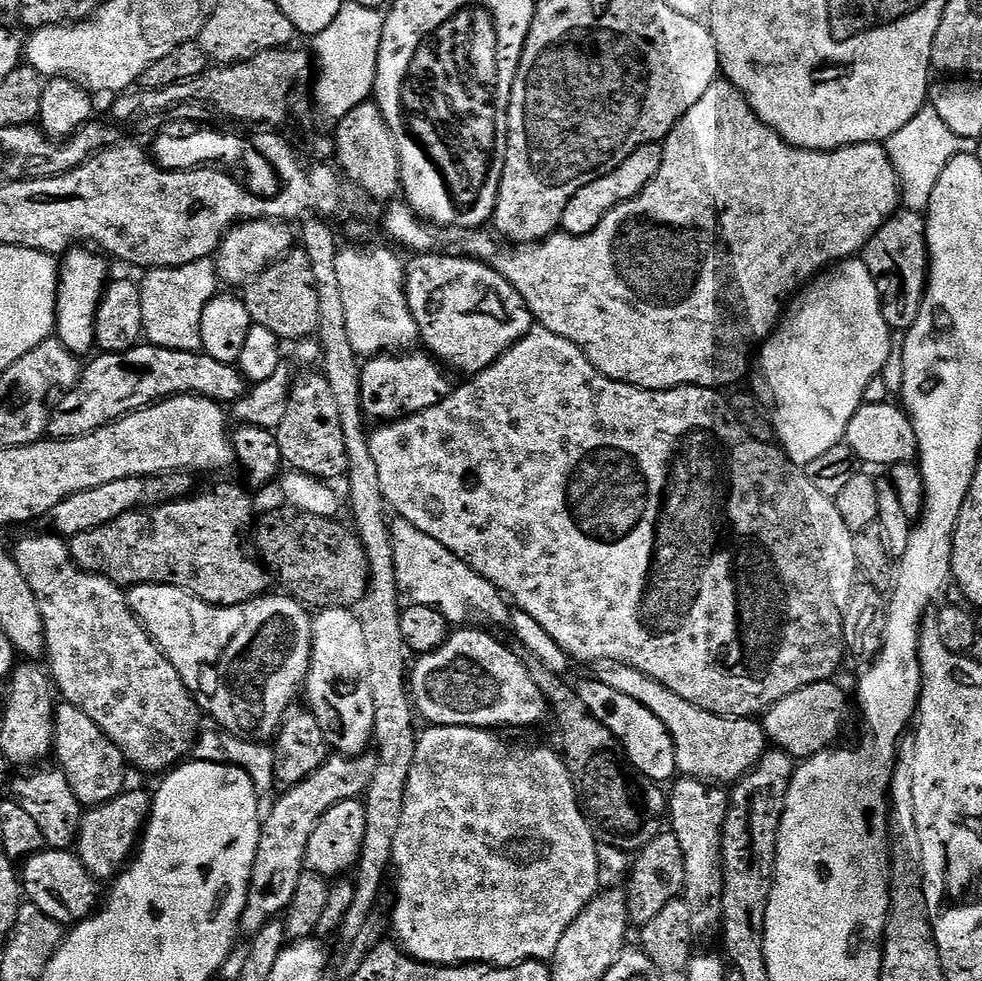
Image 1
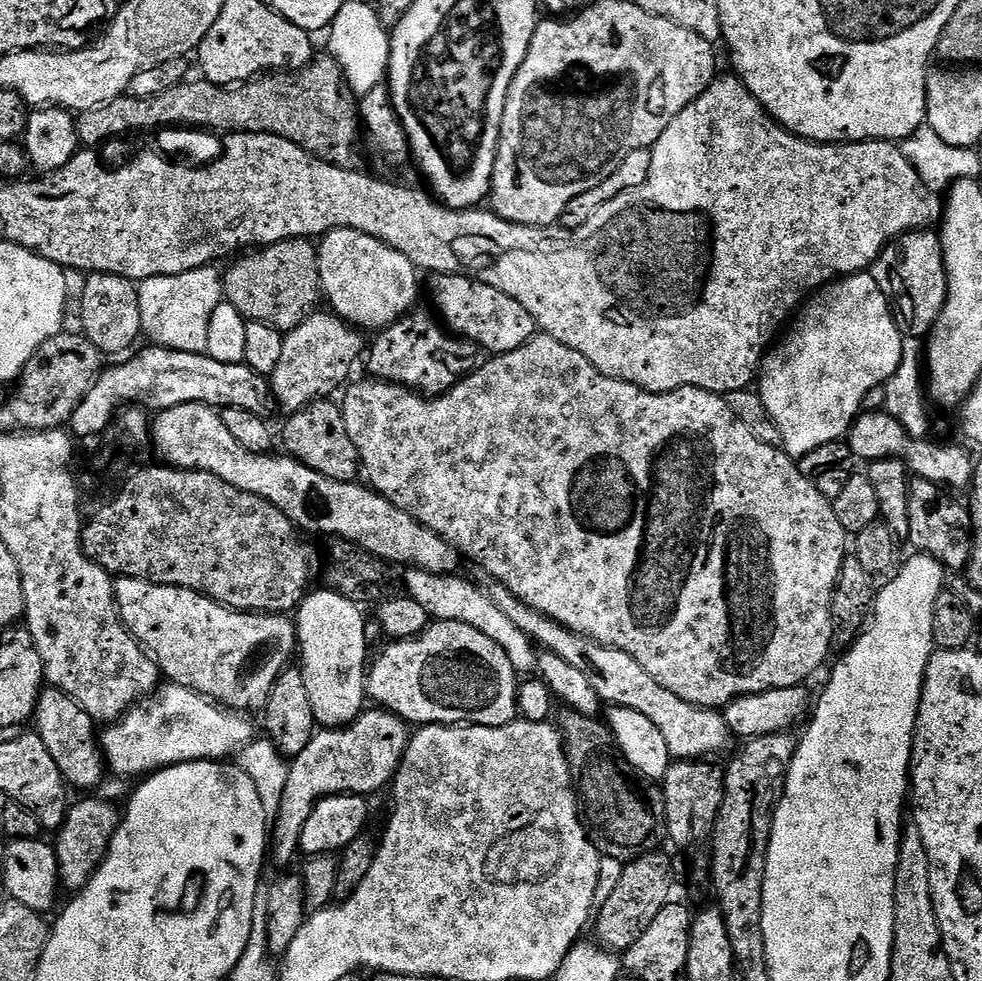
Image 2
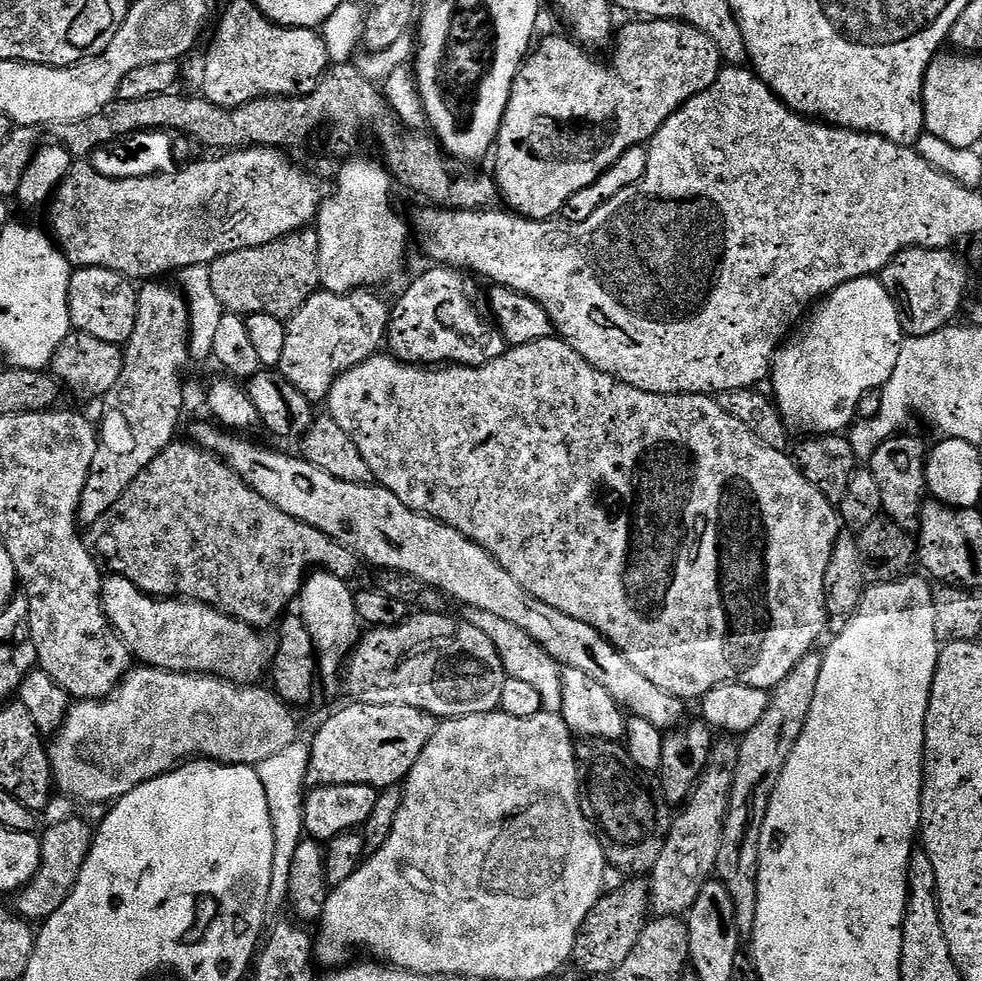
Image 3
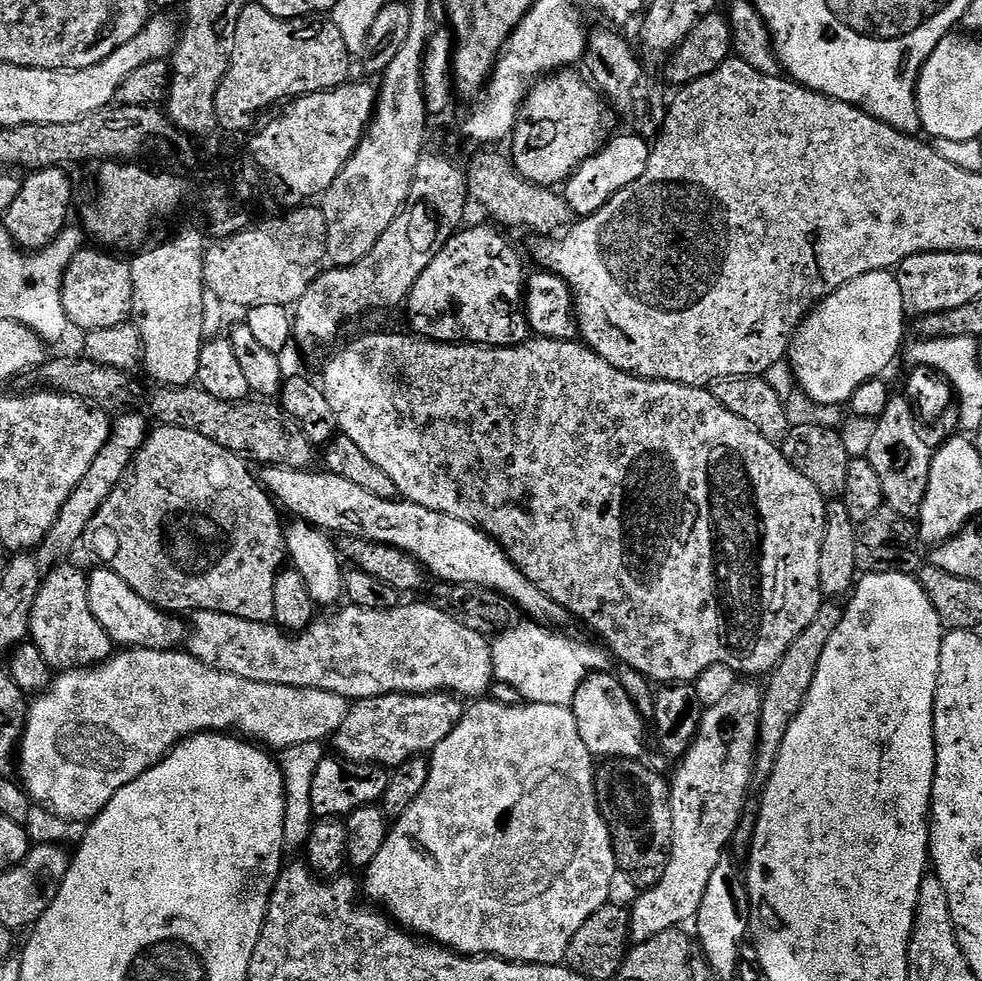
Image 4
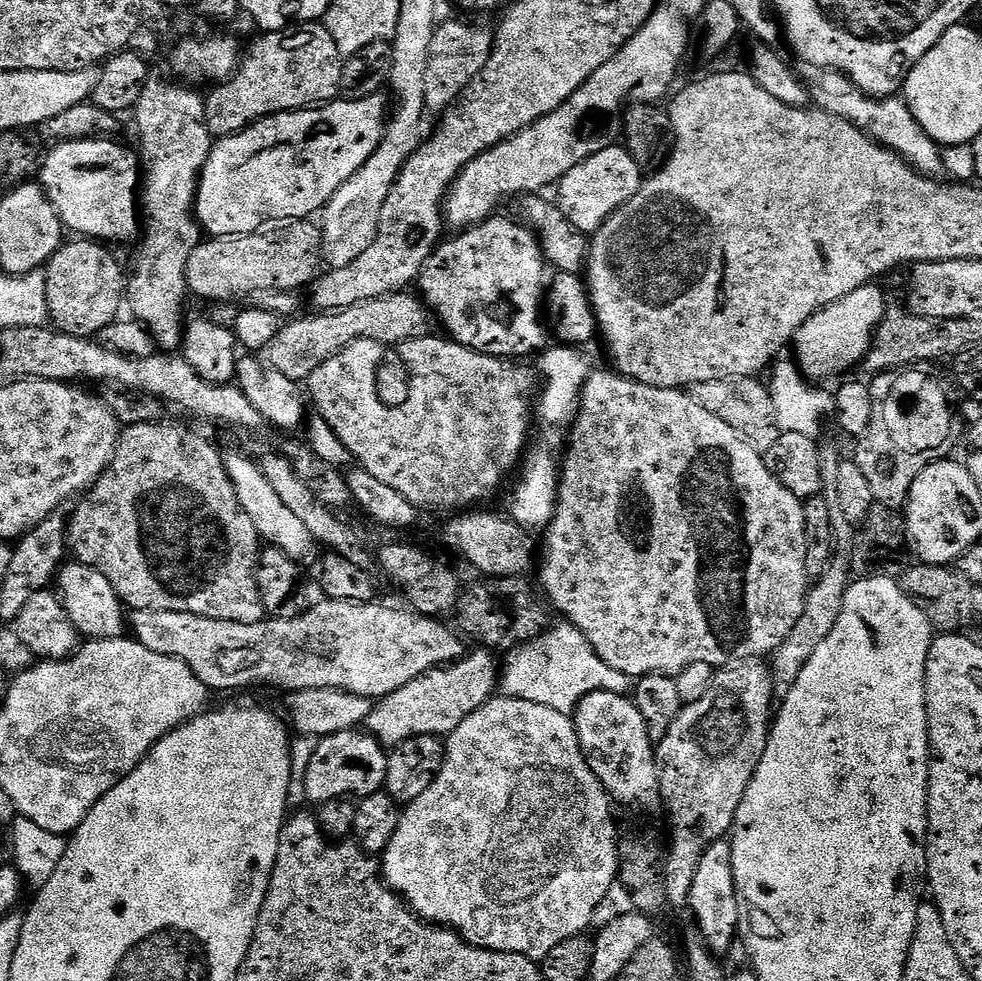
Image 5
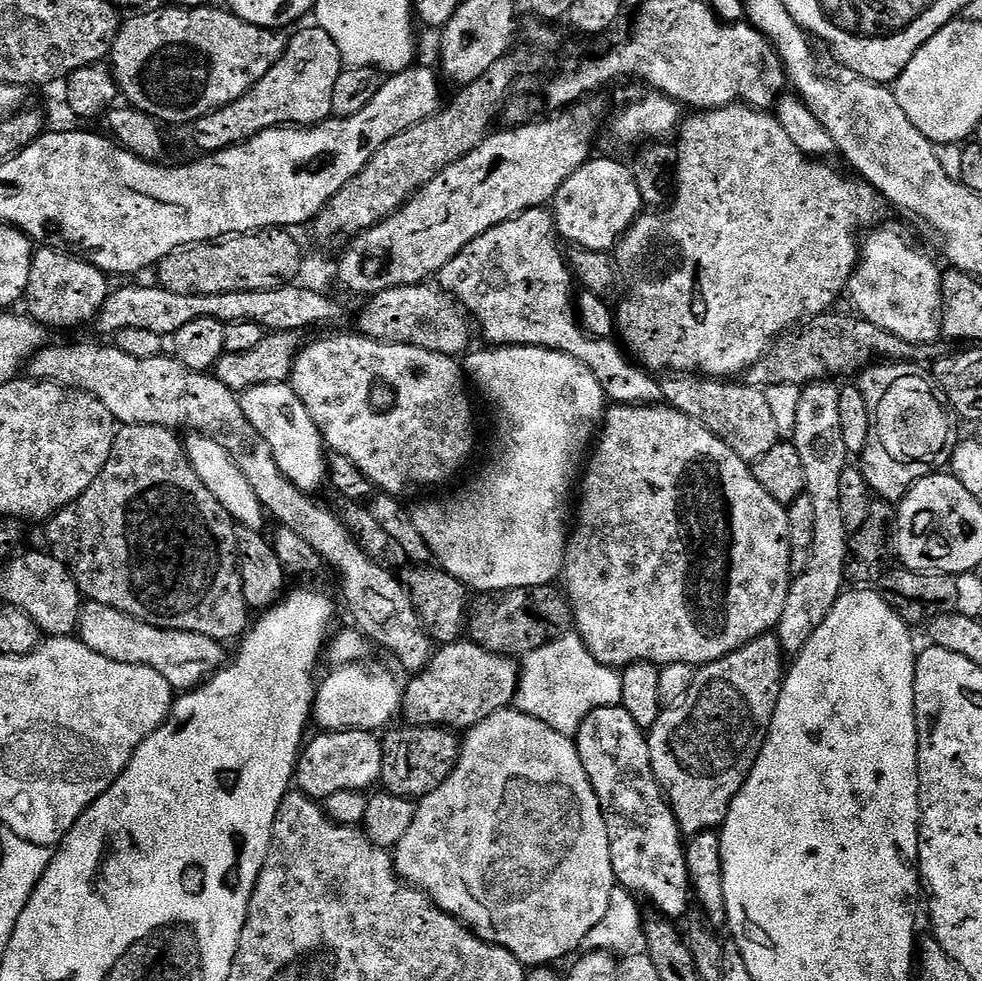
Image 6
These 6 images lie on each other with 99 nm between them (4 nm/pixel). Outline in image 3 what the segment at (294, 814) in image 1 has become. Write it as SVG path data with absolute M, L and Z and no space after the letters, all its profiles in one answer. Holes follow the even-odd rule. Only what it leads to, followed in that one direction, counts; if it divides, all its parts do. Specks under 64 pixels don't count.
M355 702L345 703L345 708L340 708L320 729L316 732L316 737L310 740L311 748L309 750L309 766L307 783L312 786L325 788L331 784L369 784L370 787L383 790L399 785L410 774L410 770L414 766L414 762L418 762L418 754L422 754L422 750L426 750L426 742L430 742L430 738L434 738L437 717L431 716L428 712L418 710L414 706L398 706L397 704L383 704L382 706L374 706L373 704L357 704Z

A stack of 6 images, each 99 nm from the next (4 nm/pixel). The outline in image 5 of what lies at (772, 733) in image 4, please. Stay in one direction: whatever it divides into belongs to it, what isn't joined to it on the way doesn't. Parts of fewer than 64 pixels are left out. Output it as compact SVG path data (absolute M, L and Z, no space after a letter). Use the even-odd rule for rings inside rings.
M833 555L825 572L808 589L808 597L802 610L802 618L794 622L794 630L786 634L782 646L771 653L770 671L772 674L772 690L777 697L790 694L794 682L798 682L798 674L802 674L802 666L810 662L810 654L818 650L818 642L826 639L826 634L834 630L838 622L838 614L842 614L842 602L848 593L850 583L850 560L847 555Z

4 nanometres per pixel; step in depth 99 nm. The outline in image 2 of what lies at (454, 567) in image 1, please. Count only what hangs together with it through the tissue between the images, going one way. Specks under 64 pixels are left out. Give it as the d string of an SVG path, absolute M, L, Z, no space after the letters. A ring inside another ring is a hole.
M409 569L406 576L407 595L420 603L428 612L431 619L442 621L460 621L463 624L474 626L481 630L491 641L498 642L510 658L511 664L517 673L524 674L530 670L537 669L536 657L538 655L535 644L522 630L498 609L487 591L476 586L468 580L462 580L462 576L453 574L450 576L438 576L433 572L420 569Z

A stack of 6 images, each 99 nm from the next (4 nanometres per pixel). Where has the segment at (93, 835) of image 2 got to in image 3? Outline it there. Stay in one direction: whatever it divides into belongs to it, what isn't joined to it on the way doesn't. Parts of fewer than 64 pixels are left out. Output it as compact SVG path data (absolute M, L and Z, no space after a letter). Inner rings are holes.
M60 820L52 824L42 833L40 841L40 865L33 880L15 893L16 908L14 912L19 919L29 922L43 922L49 920L66 902L70 890L76 885L76 879L82 868L82 862L92 845L94 835L93 825L84 820Z

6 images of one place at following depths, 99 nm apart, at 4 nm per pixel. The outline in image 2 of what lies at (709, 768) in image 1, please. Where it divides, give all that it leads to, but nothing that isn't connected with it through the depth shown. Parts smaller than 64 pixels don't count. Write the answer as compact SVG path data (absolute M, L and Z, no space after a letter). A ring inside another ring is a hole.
M493 583L491 587L487 589L489 598L507 618L510 618L510 621L514 622L514 625L518 626L518 629L522 630L522 634L526 634L543 651L558 654L558 658L566 658L570 666L574 666L579 673L589 679L590 686L605 705L629 707L650 718L666 738L666 746L669 747L673 761L712 758L715 757L715 752L720 752L728 743L733 743L732 731L717 709L699 708L697 704L678 698L678 694L666 690L666 686L662 686L658 678L650 678L650 674L646 674L644 667L634 662L634 658L630 658L626 650L597 644L590 637L562 626L554 618L534 610L526 602L510 594L506 586Z

